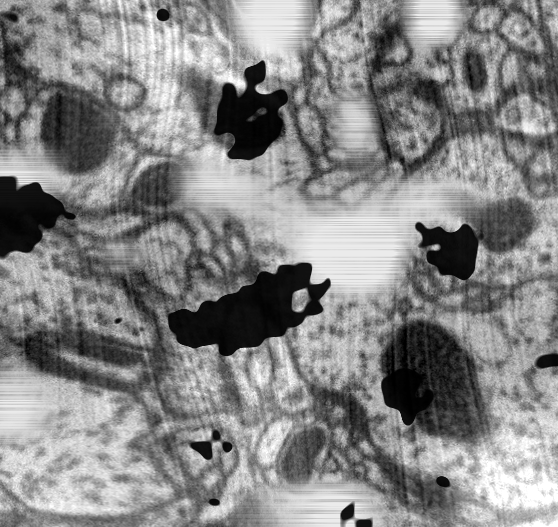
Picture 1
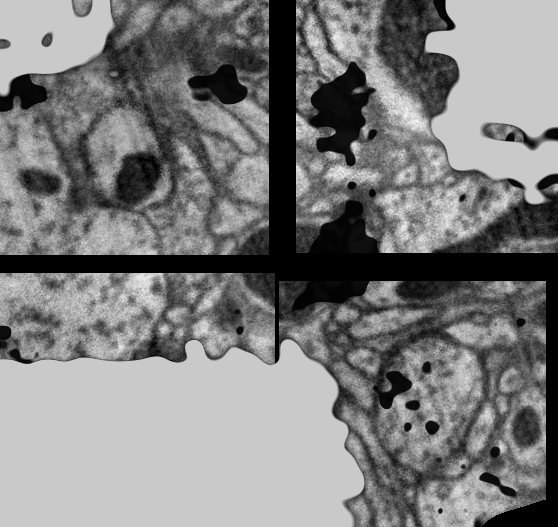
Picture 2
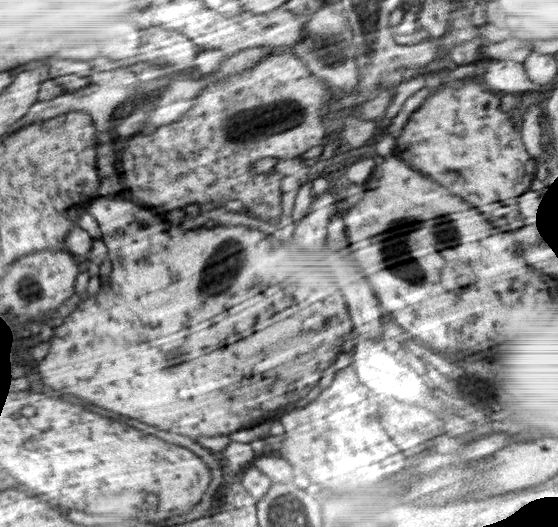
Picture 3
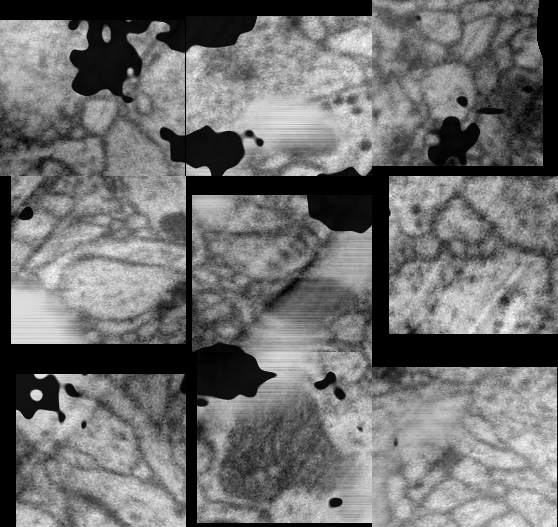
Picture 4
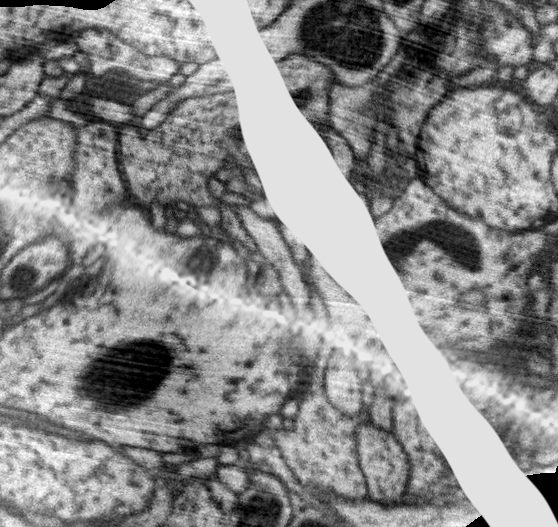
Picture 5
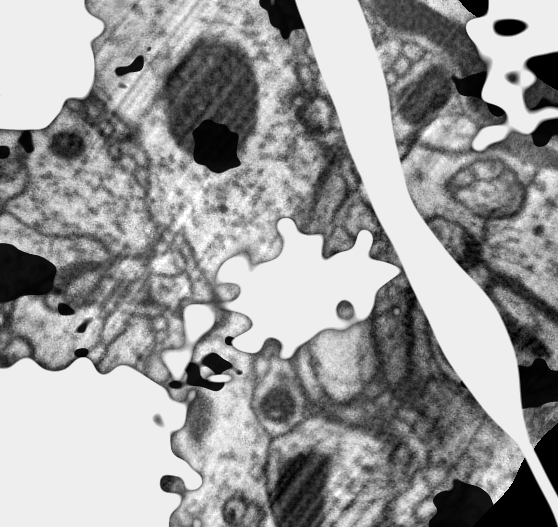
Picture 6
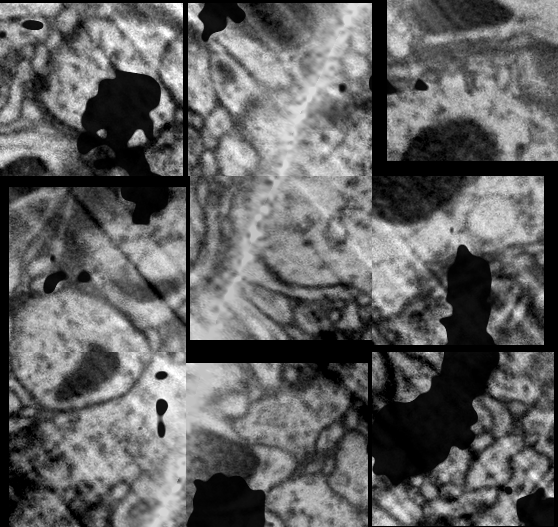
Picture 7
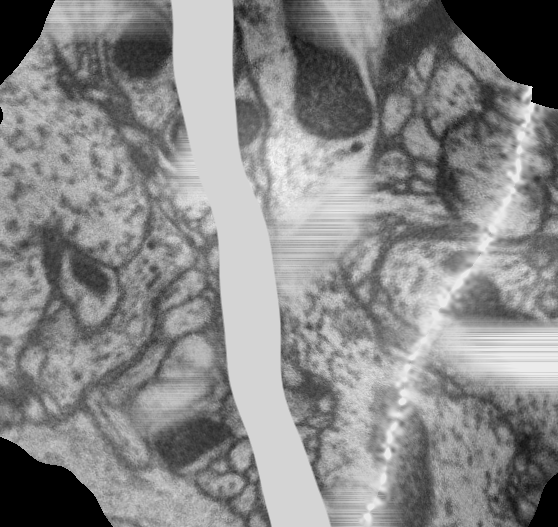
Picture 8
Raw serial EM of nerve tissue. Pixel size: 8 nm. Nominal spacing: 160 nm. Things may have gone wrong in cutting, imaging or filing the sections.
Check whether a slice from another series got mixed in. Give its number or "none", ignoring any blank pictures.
4

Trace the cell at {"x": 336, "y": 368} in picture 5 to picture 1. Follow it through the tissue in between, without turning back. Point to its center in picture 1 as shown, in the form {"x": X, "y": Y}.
{"x": 260, "y": 365}

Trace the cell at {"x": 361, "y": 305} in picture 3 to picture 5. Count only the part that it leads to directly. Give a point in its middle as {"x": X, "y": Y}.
{"x": 270, "y": 242}

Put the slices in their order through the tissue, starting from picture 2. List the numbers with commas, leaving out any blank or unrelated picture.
2, 8, 1, 6, 7, 5, 3

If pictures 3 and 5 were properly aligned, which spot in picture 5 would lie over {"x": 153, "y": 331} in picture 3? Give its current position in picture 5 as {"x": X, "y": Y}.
{"x": 119, "y": 334}

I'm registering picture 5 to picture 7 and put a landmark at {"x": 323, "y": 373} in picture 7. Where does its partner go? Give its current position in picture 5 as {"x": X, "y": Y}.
{"x": 182, "y": 173}

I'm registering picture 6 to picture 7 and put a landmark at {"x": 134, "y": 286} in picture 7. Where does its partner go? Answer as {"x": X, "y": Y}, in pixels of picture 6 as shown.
{"x": 346, "y": 390}

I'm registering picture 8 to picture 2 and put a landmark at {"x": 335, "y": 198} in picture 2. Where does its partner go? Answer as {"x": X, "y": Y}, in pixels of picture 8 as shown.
{"x": 320, "y": 315}

